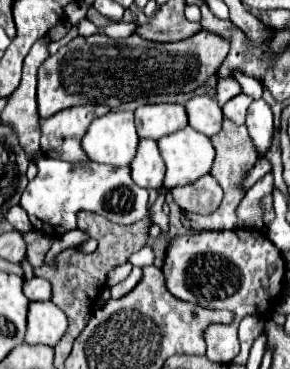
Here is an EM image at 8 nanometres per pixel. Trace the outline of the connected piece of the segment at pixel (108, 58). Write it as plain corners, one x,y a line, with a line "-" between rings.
206,30
172,44
146,42
138,34
120,40
112,40
102,32
90,38
76,36
56,54
48,56
38,70
38,114
40,118
50,118
78,104
108,104
114,108
154,94
194,92
210,74
216,74
228,50
228,40

